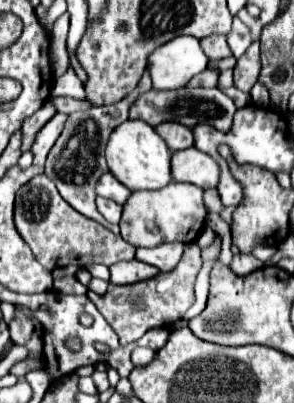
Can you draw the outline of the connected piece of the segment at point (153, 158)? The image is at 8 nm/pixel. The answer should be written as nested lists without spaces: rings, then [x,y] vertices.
[[[126,120],[110,136],[106,148],[106,162],[110,172],[132,192],[134,190],[160,190],[172,182],[170,170],[172,152],[156,130],[144,120]]]

